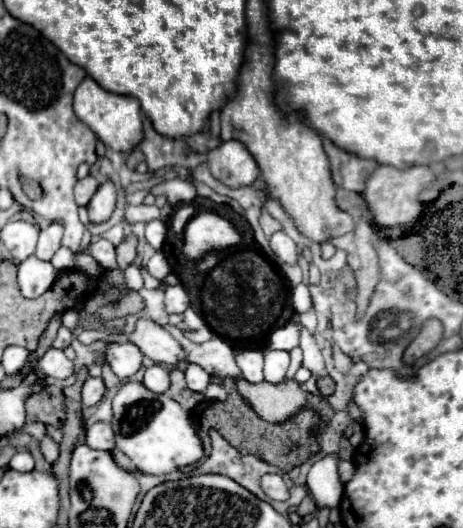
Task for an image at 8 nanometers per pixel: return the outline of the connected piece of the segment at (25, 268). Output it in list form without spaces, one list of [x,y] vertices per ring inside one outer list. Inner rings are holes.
[[[30,255],[18,265],[18,283],[24,297],[34,299],[52,287],[58,277],[58,269],[48,261],[40,261],[36,255]]]

